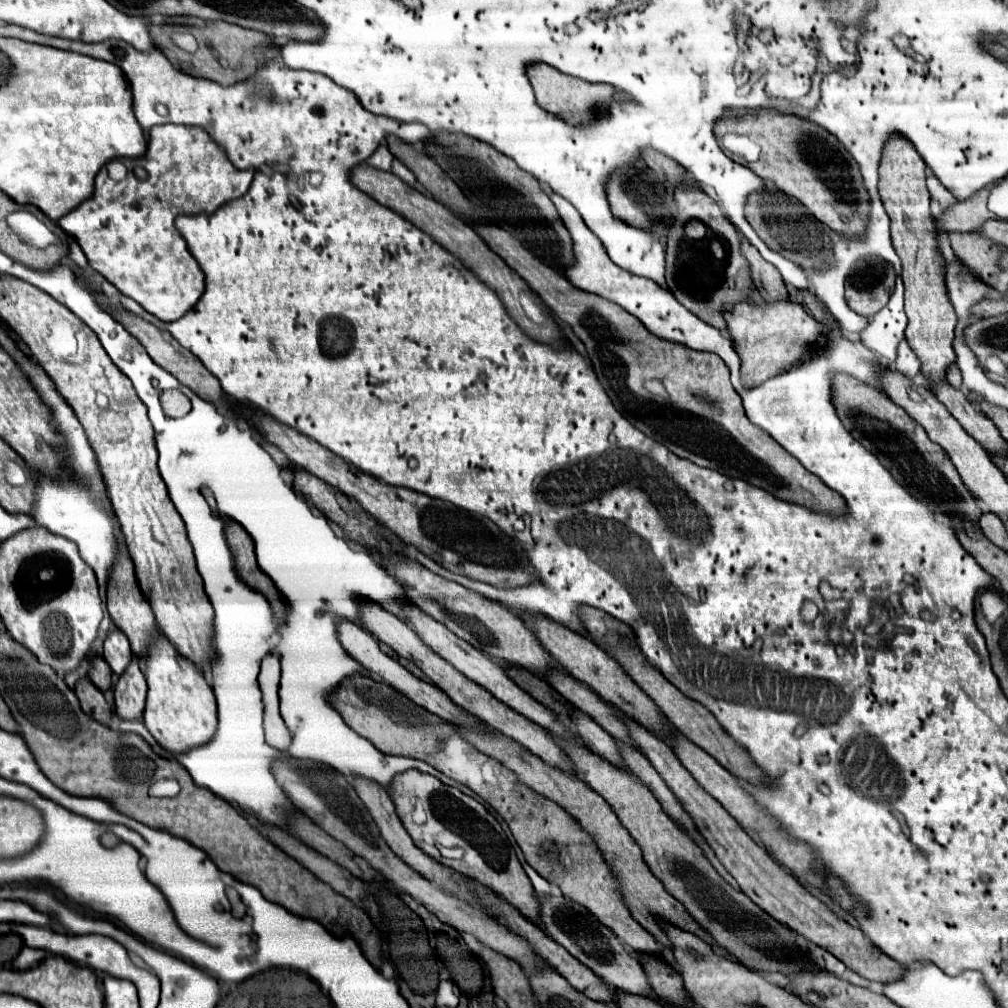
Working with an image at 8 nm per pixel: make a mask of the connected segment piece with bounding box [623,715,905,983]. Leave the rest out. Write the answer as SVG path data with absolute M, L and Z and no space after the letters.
M623 715L623 721L629 727L631 739L639 745L639 749L651 761L651 765L657 769L657 773L667 783L667 787L683 803L685 811L693 817L695 827L705 837L709 847L715 851L717 859L733 875L733 879L739 883L741 891L753 899L753 903L763 907L763 911L767 911L779 923L783 923L789 929L803 935L807 941L811 941L811 943L823 947L825 951L829 951L831 955L835 955L849 969L853 969L855 973L859 973L861 977L865 977L869 981L891 983L891 981L899 981L905 975L905 967L901 963L883 955L883 951L879 951L879 947L875 947L863 935L863 931L859 927L853 927L847 921L843 921L829 905L825 905L819 897L815 897L811 891L807 891L791 873L787 873L779 863L775 863L775 859L763 847L759 847L743 831L743 827L739 827L739 823L735 823L735 819L719 805L719 801L713 799L687 773L687 769L681 765L681 761L677 759L673 749L663 739L643 731L643 727L639 727L637 723L631 723L631 719L627 719L625 715Z

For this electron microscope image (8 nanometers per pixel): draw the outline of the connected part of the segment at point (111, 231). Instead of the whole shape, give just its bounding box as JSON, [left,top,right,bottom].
[57,125,253,321]

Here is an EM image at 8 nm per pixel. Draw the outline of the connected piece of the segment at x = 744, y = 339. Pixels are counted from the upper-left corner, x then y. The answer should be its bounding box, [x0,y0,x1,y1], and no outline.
[725,301,821,387]

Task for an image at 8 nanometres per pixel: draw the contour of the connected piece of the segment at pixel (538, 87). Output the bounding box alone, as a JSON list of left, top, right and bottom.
[527,63,615,125]

